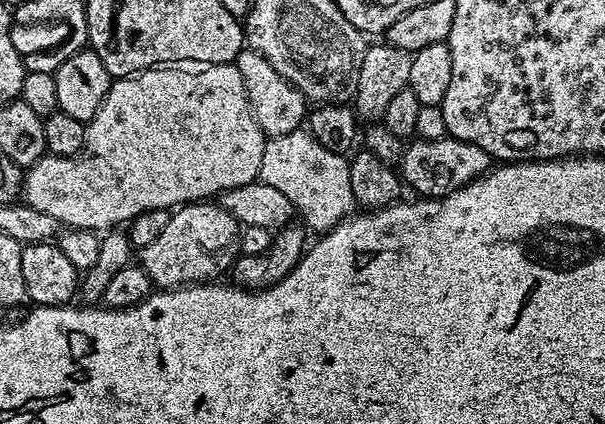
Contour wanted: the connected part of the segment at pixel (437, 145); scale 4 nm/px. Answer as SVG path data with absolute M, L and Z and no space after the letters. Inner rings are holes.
M452 137L439 141L414 138L401 152L399 175L407 184L408 190L410 187L411 190L417 191L413 193L418 196L426 199L442 199L444 195L450 195L461 187L466 187L480 175L486 175L494 163L487 149L479 149L479 145L471 145L471 141L459 141Z

